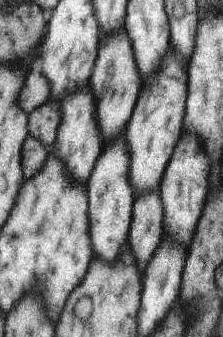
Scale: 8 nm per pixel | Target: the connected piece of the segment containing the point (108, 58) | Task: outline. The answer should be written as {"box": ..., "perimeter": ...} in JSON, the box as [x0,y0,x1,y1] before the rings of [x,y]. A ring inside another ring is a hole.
{"box":[87,27,143,145],"perimeter":[[[124,27],[118,32],[100,36],[99,57],[87,83],[96,99],[96,114],[100,119],[100,130],[104,132],[104,145],[106,145],[117,134],[125,131],[143,84],[136,64],[132,40],[129,39]]]}

